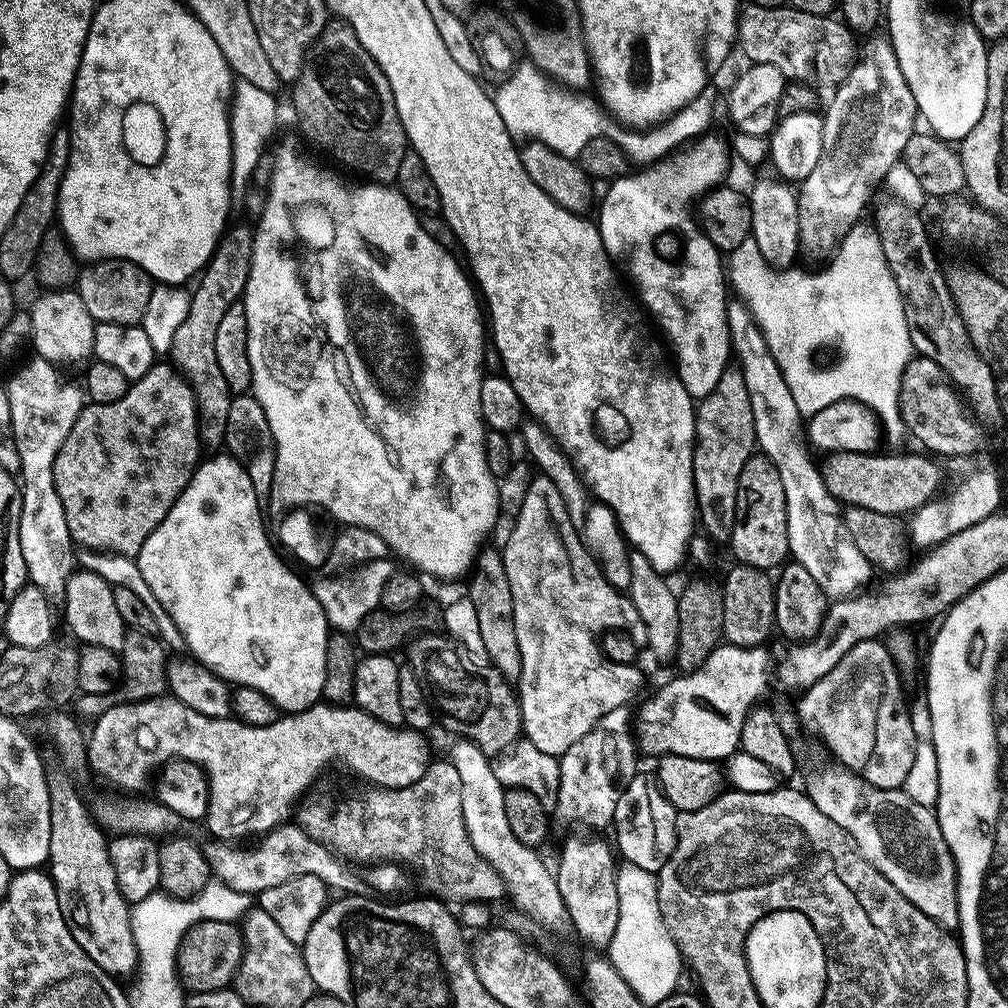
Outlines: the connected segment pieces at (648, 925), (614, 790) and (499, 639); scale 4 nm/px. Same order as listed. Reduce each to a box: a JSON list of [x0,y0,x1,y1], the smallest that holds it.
[[606,863,682,1006],[554,726,622,830],[466,547,520,681]]

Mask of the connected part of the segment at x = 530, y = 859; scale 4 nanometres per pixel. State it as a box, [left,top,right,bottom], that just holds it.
[450,738,558,918]

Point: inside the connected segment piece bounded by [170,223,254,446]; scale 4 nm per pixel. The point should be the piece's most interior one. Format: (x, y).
(221, 284)

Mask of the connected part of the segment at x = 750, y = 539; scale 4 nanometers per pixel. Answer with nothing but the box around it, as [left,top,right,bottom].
[731,454,789,570]

